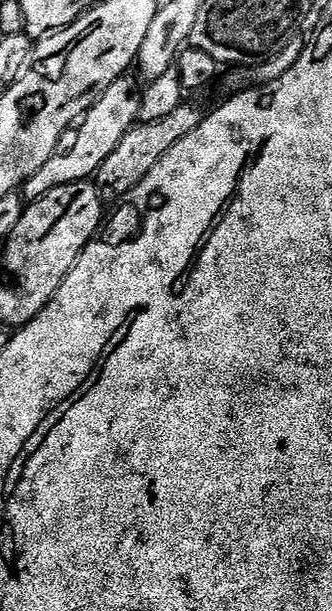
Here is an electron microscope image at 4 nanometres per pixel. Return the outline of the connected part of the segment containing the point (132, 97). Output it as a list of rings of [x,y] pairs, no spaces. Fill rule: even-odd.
[[[123,77],[108,85],[105,93],[82,116],[80,126],[73,132],[75,135],[70,148],[67,151],[59,150],[48,161],[44,161],[44,165],[40,165],[40,169],[36,169],[32,177],[26,179],[24,195],[27,200],[44,197],[52,193],[52,189],[60,189],[60,185],[72,185],[81,179],[97,176],[100,165],[104,165],[105,159],[108,158],[108,153],[112,153],[112,149],[120,145],[124,133],[128,133],[128,129],[138,122],[143,88],[137,78],[130,78]]]

